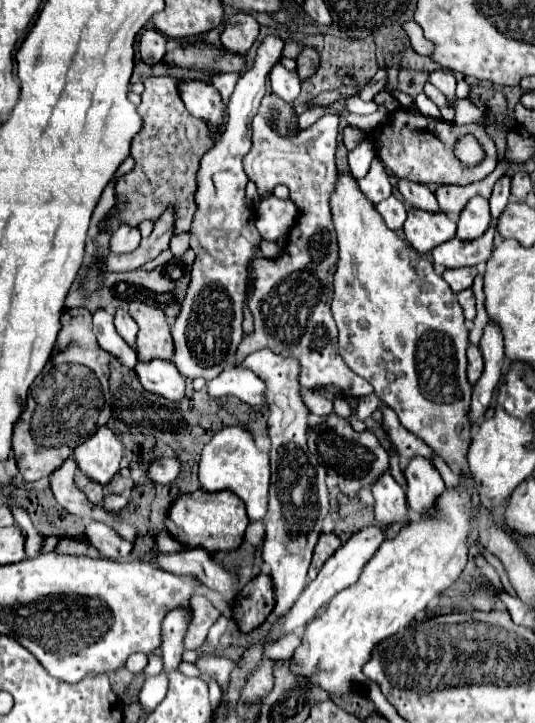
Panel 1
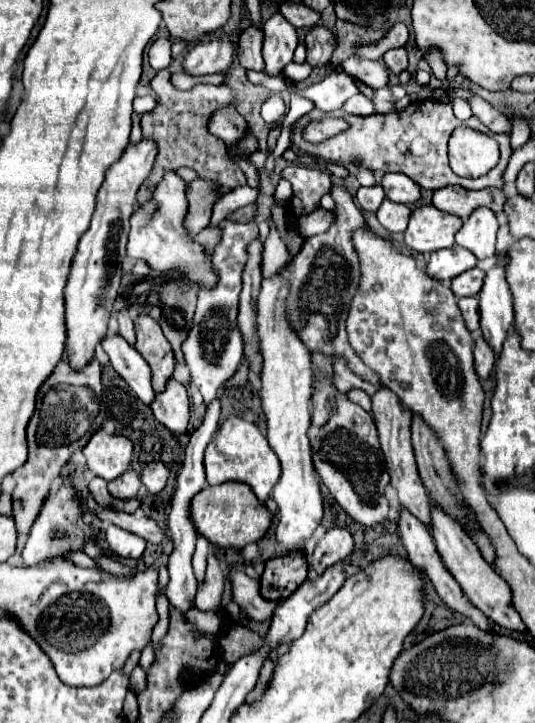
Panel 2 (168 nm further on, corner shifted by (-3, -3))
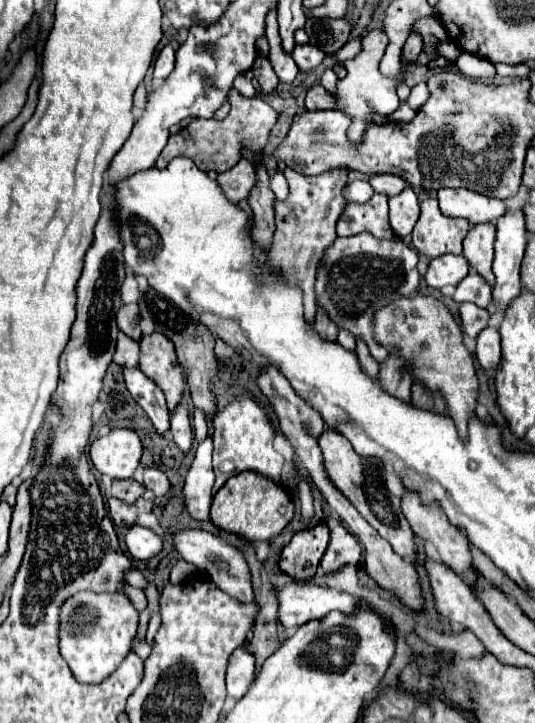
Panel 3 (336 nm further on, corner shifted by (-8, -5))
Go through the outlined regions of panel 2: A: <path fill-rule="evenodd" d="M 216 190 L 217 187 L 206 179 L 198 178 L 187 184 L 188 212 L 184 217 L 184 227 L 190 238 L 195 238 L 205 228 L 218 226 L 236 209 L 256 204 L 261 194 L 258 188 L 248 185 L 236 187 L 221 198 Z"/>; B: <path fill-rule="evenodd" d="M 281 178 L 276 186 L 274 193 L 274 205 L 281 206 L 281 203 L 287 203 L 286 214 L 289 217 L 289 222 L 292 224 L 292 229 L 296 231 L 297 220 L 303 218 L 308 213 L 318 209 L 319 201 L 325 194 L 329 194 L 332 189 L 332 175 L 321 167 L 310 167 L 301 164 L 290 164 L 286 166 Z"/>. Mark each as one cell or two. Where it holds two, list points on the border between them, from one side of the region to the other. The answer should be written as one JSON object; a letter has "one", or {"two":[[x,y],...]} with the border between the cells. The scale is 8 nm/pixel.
{"A":{"two":[[220,198],[212,207],[207,224],[208,227]]},"B":{"two":[[281,178],[284,177],[292,186],[292,194],[287,202]]}}

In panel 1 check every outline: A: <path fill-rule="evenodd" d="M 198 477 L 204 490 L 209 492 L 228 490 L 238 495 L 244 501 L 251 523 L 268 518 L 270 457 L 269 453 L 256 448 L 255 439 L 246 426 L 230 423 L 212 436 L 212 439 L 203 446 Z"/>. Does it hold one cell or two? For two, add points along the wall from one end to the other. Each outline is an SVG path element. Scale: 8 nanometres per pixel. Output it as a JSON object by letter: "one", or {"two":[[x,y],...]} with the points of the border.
{"A":"one"}

